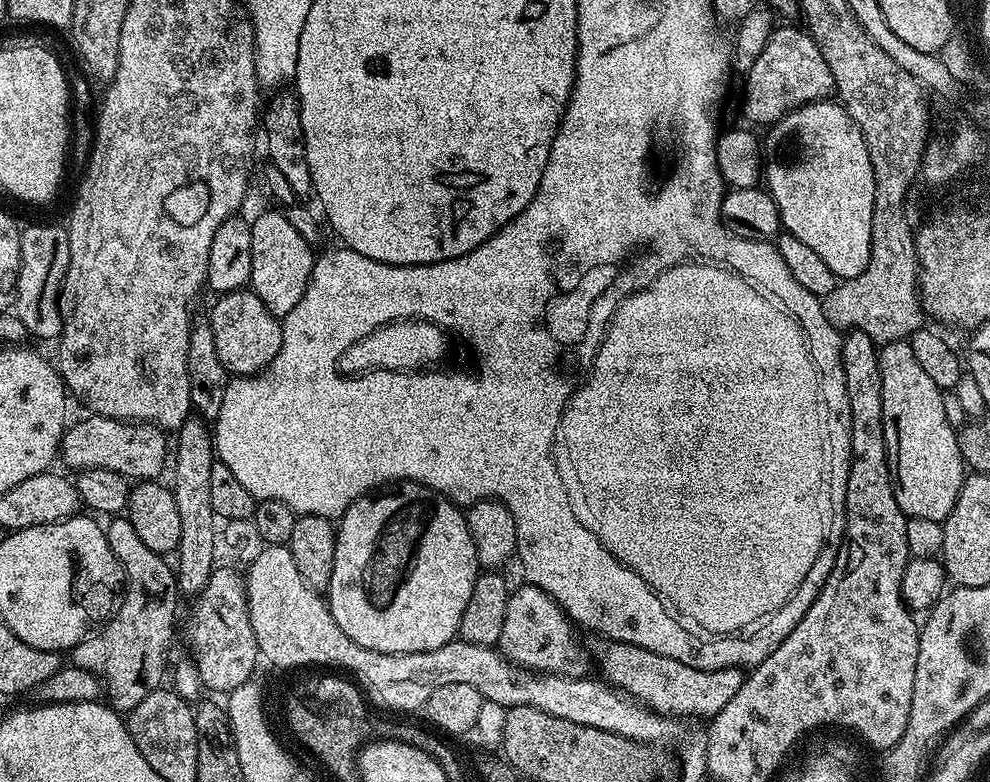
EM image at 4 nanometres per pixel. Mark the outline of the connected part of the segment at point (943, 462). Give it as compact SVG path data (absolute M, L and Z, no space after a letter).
M895 340L879 349L880 373L882 374L882 422L888 451L888 473L894 486L894 498L908 518L930 518L943 522L954 510L958 494L964 485L966 465L958 450L957 429L947 421L943 409L942 390L934 386L926 370L914 358L914 350L908 340Z

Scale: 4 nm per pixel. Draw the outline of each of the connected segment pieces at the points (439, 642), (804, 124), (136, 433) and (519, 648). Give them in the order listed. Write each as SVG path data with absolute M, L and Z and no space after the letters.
M404 482L399 485L397 492L380 490L375 494L360 496L339 517L336 530L336 545L334 546L334 566L330 570L330 582L326 589L326 603L334 622L342 626L342 630L358 646L366 646L366 650L378 650L386 654L406 654L407 652L429 652L438 650L446 642L457 639L462 610L466 610L466 602L470 602L470 590L474 590L474 582L478 575L476 551L474 542L470 538L467 515L462 511L461 505L453 504L440 492L428 488L425 484Z
M829 98L813 100L811 104L795 108L777 124L771 125L769 132L772 133L768 140L766 136L766 190L778 206L783 231L806 242L806 246L817 252L840 280L862 274L870 262L870 218L874 210L876 182L870 150L862 138L862 130L858 130L854 118L850 118L843 104Z
M95 414L85 415L85 420L80 420L77 424L69 423L64 429L64 437L60 440L58 449L59 459L64 459L64 464L71 470L83 470L85 468L101 468L102 470L114 470L118 474L127 476L129 481L143 482L146 480L156 480L159 472L163 470L164 463L170 460L170 440L163 431L155 424L142 424L139 422L125 422L106 418Z
M527 582L521 585L521 588L513 587L509 591L498 650L517 668L549 676L587 677L590 660L572 633L574 624L568 613L557 600L546 594L546 590Z

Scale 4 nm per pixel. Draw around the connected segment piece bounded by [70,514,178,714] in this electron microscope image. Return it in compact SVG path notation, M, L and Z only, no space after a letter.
M120 514L109 520L112 521L106 524L106 531L110 550L114 550L114 558L124 567L124 601L111 620L71 649L70 657L75 667L90 670L90 674L101 680L111 707L127 714L142 698L161 687L163 676L165 679L168 651L172 648L172 627L176 624L178 589L173 565L171 568L161 553L142 543L127 515Z

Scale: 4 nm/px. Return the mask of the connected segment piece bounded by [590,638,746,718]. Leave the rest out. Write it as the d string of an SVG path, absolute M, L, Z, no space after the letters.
M593 639L590 656L600 667L599 675L613 688L636 697L641 704L649 707L660 716L705 716L711 718L719 714L722 706L738 694L746 672L742 668L723 668L722 670L694 670L674 658L642 650L633 644L617 640Z

